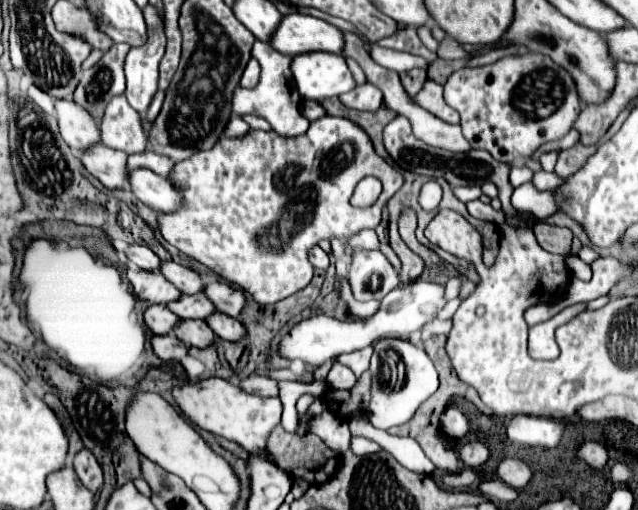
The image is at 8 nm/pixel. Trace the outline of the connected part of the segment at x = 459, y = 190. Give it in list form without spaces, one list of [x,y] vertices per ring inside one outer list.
[[[455,187],[453,193],[455,193],[455,197],[457,197],[459,201],[463,201],[463,203],[469,203],[469,201],[481,197],[481,189],[479,189],[479,187]]]

